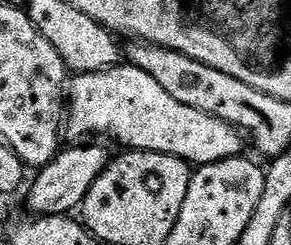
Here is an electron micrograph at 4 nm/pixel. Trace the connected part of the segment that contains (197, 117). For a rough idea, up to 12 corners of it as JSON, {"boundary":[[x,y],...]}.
{"boundary":[[130,62],[69,84],[72,141],[111,135],[192,166],[244,133]]}

